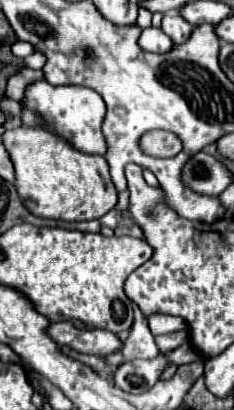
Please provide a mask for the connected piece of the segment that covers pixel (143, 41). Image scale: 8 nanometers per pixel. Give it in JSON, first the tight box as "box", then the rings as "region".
{"box":[139,27,173,55],"region":[[[149,27],[149,29],[145,29],[145,31],[141,33],[141,37],[139,37],[139,47],[141,47],[143,51],[163,55],[163,53],[167,53],[167,51],[173,47],[173,43],[171,43],[171,39],[169,39],[161,29]]]}

